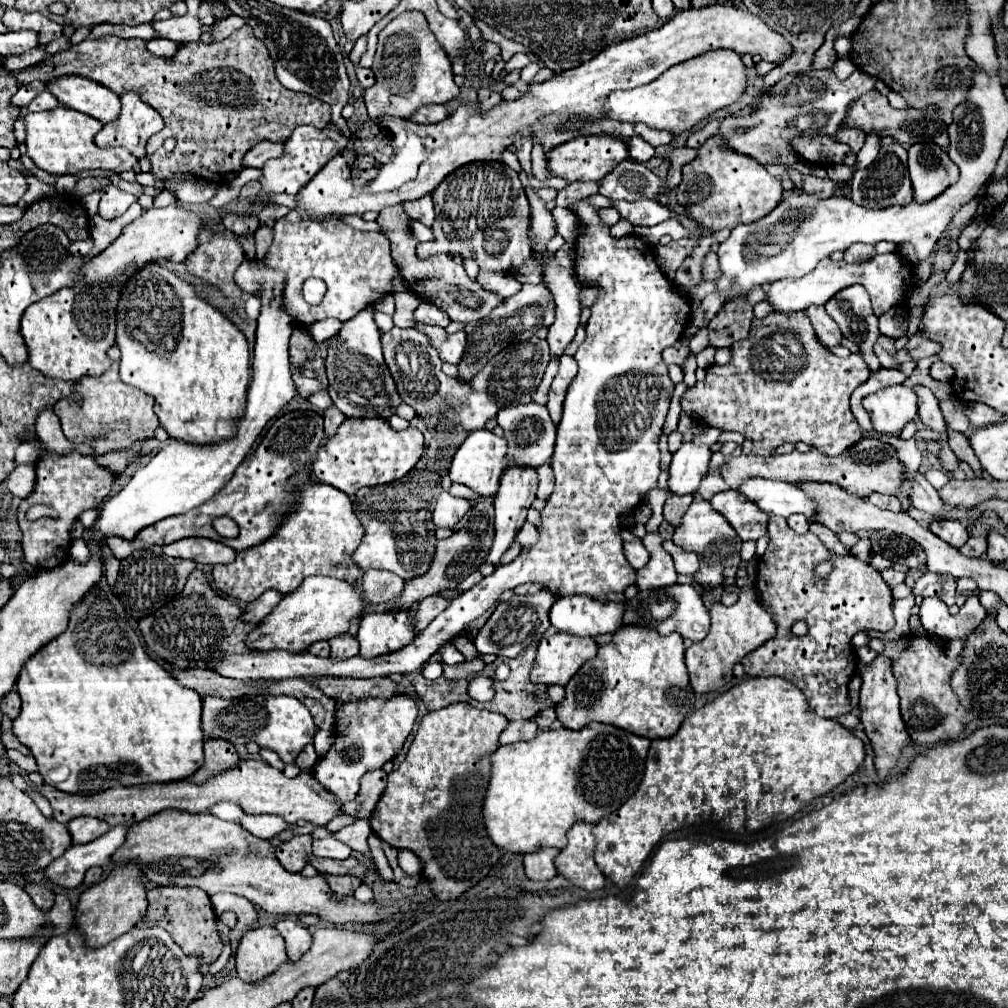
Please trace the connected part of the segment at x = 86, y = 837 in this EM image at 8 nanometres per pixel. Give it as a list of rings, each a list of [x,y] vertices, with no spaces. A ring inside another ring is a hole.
[[[90,815],[84,817],[76,817],[68,823],[70,835],[72,835],[72,843],[90,843],[94,839],[98,839],[100,835],[104,835],[110,825],[104,823],[104,819],[96,819]]]

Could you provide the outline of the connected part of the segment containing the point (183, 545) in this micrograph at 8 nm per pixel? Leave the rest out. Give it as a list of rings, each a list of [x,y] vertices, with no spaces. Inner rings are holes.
[[[188,537],[174,541],[162,549],[170,557],[192,559],[204,565],[218,565],[218,563],[232,563],[236,559],[236,551],[226,547],[220,541],[204,539],[204,537]]]

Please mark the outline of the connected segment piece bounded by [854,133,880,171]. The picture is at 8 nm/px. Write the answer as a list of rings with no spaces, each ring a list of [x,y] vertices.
[[[868,133],[864,147],[858,151],[858,163],[854,165],[854,171],[862,169],[862,167],[868,167],[876,159],[878,151],[880,151],[880,137],[874,135],[874,133]]]

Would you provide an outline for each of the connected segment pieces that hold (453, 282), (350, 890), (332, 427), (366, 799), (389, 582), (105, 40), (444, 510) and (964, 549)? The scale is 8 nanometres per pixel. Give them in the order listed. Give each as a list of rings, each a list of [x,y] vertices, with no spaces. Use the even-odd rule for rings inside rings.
[[[402,205],[396,207],[386,207],[384,211],[378,213],[378,223],[382,225],[382,229],[386,231],[386,237],[390,239],[390,247],[392,247],[392,259],[400,269],[400,275],[404,277],[408,289],[412,293],[418,293],[418,297],[422,297],[428,303],[438,305],[442,311],[448,313],[448,317],[452,321],[460,321],[460,323],[472,323],[472,321],[480,321],[486,319],[492,309],[496,305],[502,303],[502,297],[498,297],[492,291],[486,291],[480,283],[472,281],[462,263],[450,259],[450,255],[434,255],[430,259],[416,259],[416,245],[418,241],[412,237],[412,233],[408,231],[408,215],[404,213]]]
[[[322,875],[326,881],[328,881],[328,887],[330,891],[344,899],[344,897],[350,897],[354,895],[354,891],[362,885],[362,881],[358,877],[352,877],[352,875],[342,875],[342,877],[336,877],[336,875]]]
[[[334,405],[328,409],[328,411],[324,411],[324,431],[326,431],[326,437],[324,437],[324,445],[328,443],[328,439],[332,439],[332,435],[336,435],[336,429],[340,427],[340,423],[346,419],[346,415],[340,411],[340,409],[336,409]]]
[[[384,769],[370,771],[370,773],[366,773],[366,775],[362,777],[360,793],[356,795],[356,801],[362,803],[362,809],[358,811],[358,817],[366,819],[366,817],[374,811],[374,807],[376,807],[380,795],[382,795],[382,791],[384,791],[384,787],[386,787],[386,771],[384,771]]]
[[[370,569],[362,577],[362,593],[366,603],[388,603],[400,595],[404,581],[390,571]]]
[[[248,25],[234,31],[230,37],[218,43],[206,45],[202,41],[196,41],[196,43],[180,45],[176,55],[168,59],[152,55],[146,49],[146,41],[142,39],[120,39],[116,35],[106,35],[100,39],[86,37],[82,43],[72,45],[70,49],[52,55],[40,65],[18,71],[14,77],[18,83],[30,83],[36,79],[46,83],[60,75],[88,75],[88,79],[94,79],[106,85],[116,95],[122,95],[130,89],[136,89],[142,93],[142,99],[150,107],[154,107],[164,119],[164,129],[158,135],[150,137],[146,145],[146,157],[152,163],[152,173],[160,179],[168,179],[180,173],[192,173],[212,183],[226,183],[226,181],[232,181],[242,171],[242,157],[260,139],[286,141],[298,125],[314,125],[322,129],[330,123],[328,103],[312,95],[290,91],[282,87],[282,83],[278,83],[274,75],[274,61],[268,55],[268,49],[264,47],[264,43],[260,43],[260,39],[254,37],[252,27]],[[168,137],[176,141],[176,147],[172,153],[166,153],[166,149],[162,147],[162,143]]]
[[[442,491],[436,501],[436,509],[432,513],[432,521],[436,527],[452,529],[468,509],[472,509],[472,503],[468,499],[452,497],[448,491]]]
[[[974,535],[968,539],[966,545],[960,547],[960,553],[968,555],[968,557],[978,557],[984,551],[986,551],[986,535]]]

